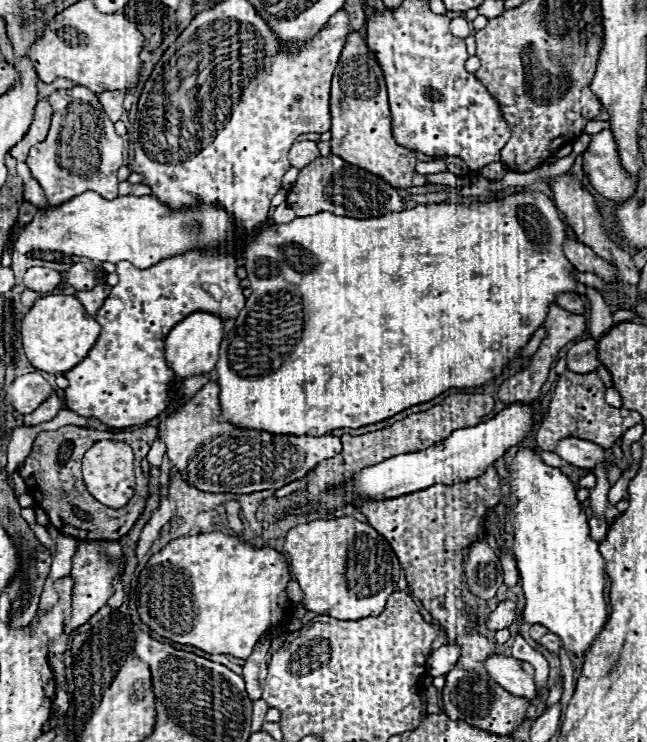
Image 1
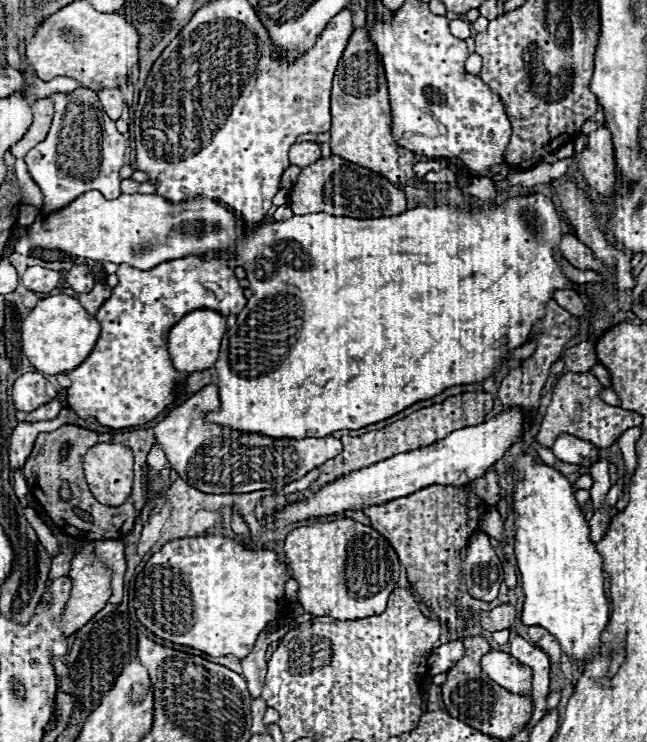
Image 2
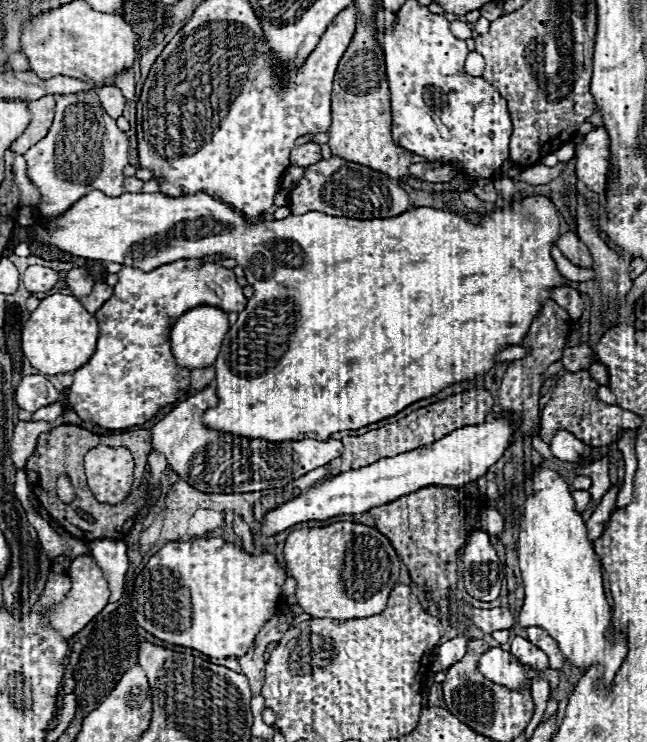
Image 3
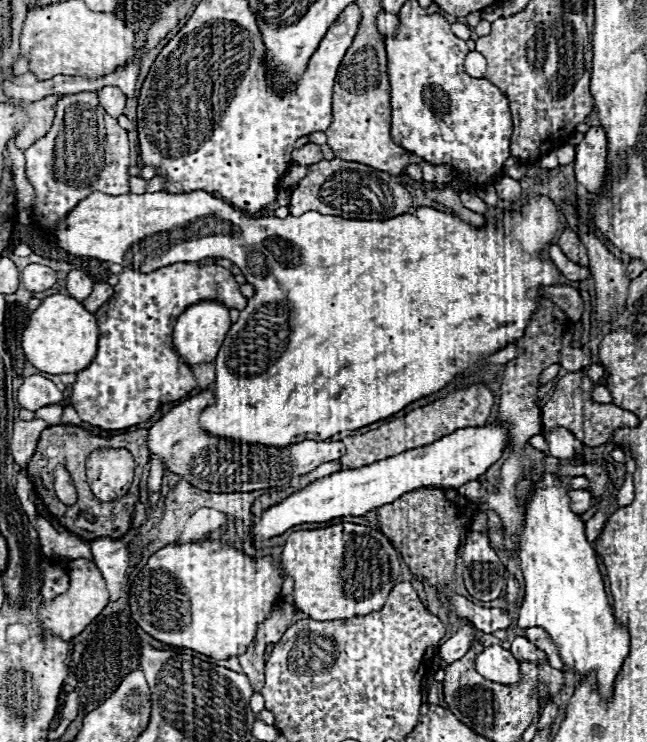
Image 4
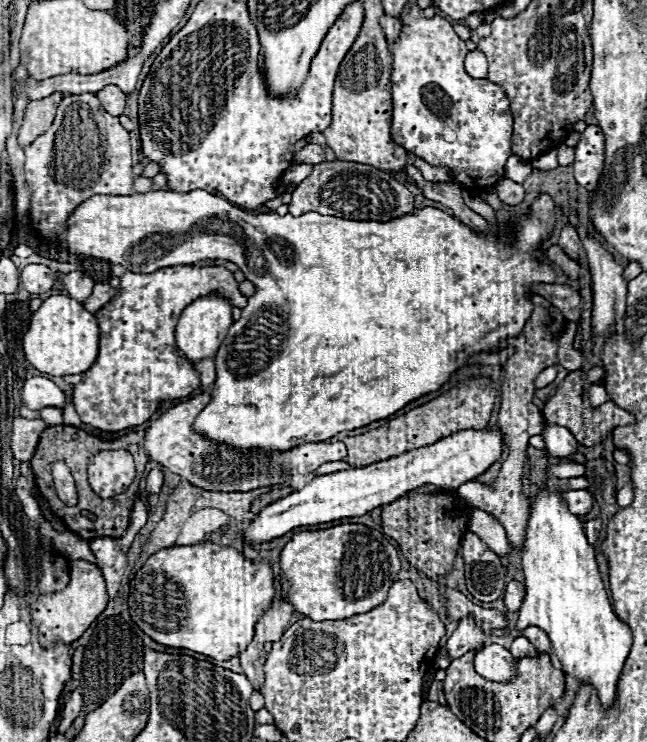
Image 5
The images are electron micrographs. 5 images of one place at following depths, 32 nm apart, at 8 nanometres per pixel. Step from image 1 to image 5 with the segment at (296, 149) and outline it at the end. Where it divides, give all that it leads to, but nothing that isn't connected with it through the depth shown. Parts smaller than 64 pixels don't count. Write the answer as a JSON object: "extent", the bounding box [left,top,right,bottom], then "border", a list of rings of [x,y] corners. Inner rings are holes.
{"extent":[296,144,326,166],"border":[[[306,144],[300,150],[300,154],[296,156],[296,160],[302,162],[302,164],[312,164],[314,166],[314,164],[322,164],[326,160],[326,154],[324,154],[322,146],[318,146],[318,144]]]}

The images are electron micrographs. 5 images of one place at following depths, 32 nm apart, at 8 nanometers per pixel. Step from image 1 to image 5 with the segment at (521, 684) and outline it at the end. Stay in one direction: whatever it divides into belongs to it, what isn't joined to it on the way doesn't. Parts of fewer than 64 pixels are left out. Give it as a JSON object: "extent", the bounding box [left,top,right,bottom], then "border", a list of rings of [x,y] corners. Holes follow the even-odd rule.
{"extent":[474,644,514,682],"border":[[[488,644],[482,646],[476,656],[474,656],[474,670],[484,676],[486,680],[492,682],[508,682],[514,678],[514,656],[498,646],[498,644]]]}

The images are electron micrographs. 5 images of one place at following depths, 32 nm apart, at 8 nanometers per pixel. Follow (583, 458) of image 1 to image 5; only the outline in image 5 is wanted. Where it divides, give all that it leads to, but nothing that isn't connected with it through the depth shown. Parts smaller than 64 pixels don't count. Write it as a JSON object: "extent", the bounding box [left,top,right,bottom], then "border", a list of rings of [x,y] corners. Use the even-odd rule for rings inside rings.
{"extent":[542,424,578,458],"border":[[[546,424],[542,430],[542,438],[546,442],[546,450],[554,458],[566,458],[578,450],[576,438],[570,434],[568,428],[558,426],[558,424]]]}

